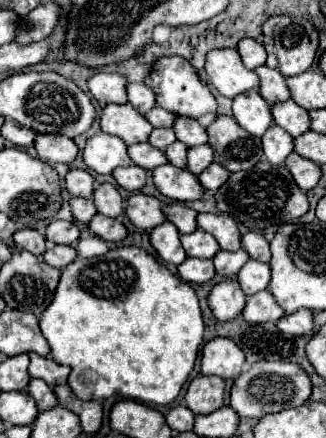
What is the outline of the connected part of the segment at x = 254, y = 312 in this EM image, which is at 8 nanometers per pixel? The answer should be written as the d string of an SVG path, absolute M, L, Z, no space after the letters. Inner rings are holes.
M260 291L248 297L246 307L242 311L242 317L248 323L266 323L266 321L278 321L278 317L282 317L284 311L280 309L280 305L274 301L274 297L268 291Z

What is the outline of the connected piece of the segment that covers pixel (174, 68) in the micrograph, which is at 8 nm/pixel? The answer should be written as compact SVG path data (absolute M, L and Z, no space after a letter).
M160 57L156 59L156 71L152 73L152 89L156 93L156 105L160 105L166 111L172 111L176 115L198 119L204 113L216 111L216 99L210 93L208 85L200 81L196 69L190 65L190 61L182 57Z

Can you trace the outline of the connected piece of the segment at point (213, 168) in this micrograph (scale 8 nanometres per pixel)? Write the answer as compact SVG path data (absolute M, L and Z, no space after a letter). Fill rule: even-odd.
M210 163L210 165L208 165L208 167L198 175L198 179L202 181L204 189L216 191L216 189L226 181L228 175L230 175L230 171L222 169L222 165L218 165L218 163Z

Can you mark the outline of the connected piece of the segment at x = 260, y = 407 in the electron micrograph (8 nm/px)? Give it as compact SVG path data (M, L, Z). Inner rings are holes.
M258 361L248 371L242 371L230 389L230 407L240 417L260 419L266 413L278 413L288 407L298 407L310 397L310 379L296 363L288 361Z

